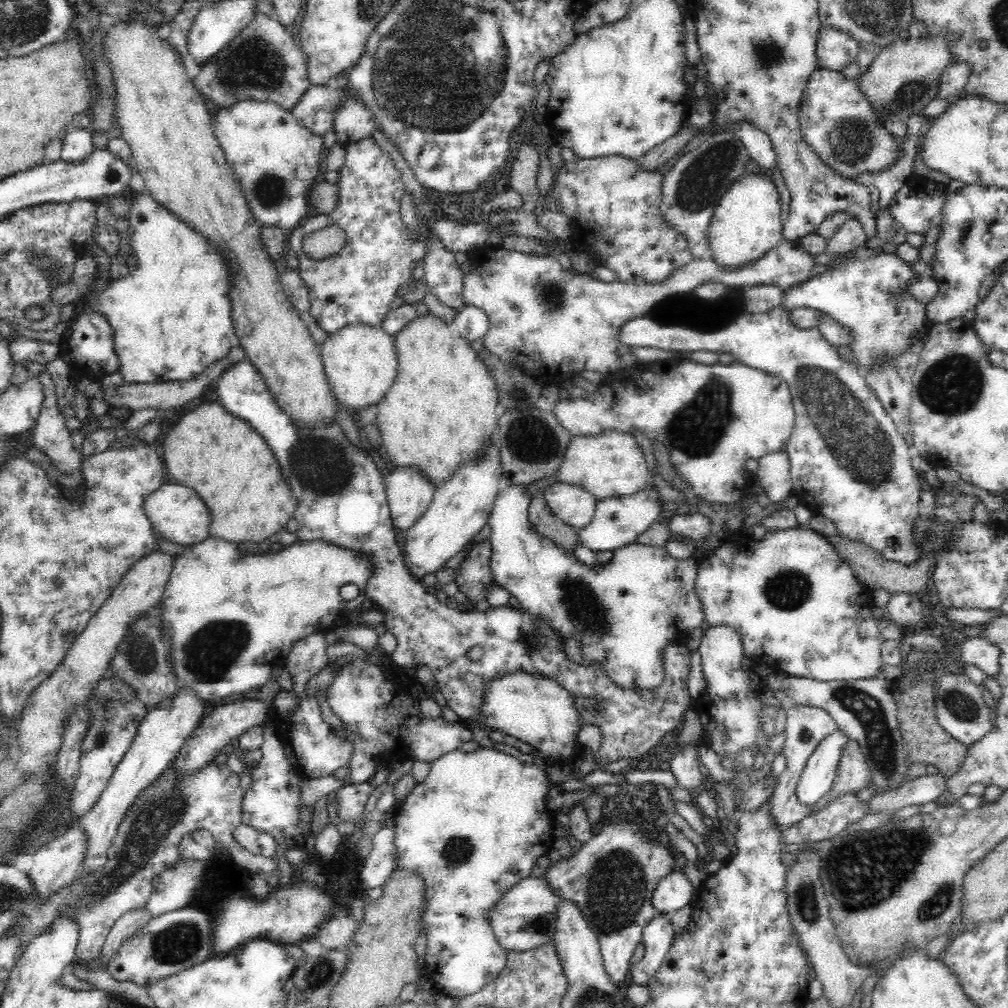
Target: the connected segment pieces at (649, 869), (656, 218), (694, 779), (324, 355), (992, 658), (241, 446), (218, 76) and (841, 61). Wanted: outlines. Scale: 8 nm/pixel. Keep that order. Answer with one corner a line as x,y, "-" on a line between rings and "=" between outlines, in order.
614,822
614,824
608,824
606,828
602,828
602,832
598,832
594,838
590,839
590,842
585,842
581,845
581,847
569,859
564,859
564,862
554,864
554,866
546,872
546,876
544,876
544,878
550,882
550,886
547,886
547,884
545,884
545,886
552,889
552,894
575,901
575,903
578,904
581,913
587,920
589,928
597,937
600,945
601,958
603,959
604,970
606,971
606,974
608,974
610,981
614,983
614,986
619,982
624,981
625,976
631,972
630,958
632,958
634,950
636,950
636,946
638,946
638,942
642,940
643,929
646,924
650,922
650,919
656,916
654,903
651,900
653,892
656,885
659,883
659,880
663,879
664,876
668,876
668,873
671,873
674,870
673,866
674,856
670,854
670,850
668,850
666,846
662,846
660,842
652,840
652,838
648,836
648,832
644,832
644,830
642,830
642,826
640,826
640,824
632,824
632,822
618,822
618,824
616,824
616,822
=
596,157
564,163
554,176
551,206
571,220
574,237
567,240
568,248
587,255
595,254
592,260
596,266
614,270
616,281
630,284
662,281
681,265
686,266
693,259
686,238
673,230
659,212
664,178
659,169
647,172
634,159
624,157
=
689,744
683,746
683,750
674,755
671,759
670,766
678,788
693,793
695,789
701,786
703,766
700,763
696,751
698,744
=
356,323
331,334
319,347
324,374
337,402
359,410
384,398
397,375
397,356
392,335
381,326
=
968,637
962,641
960,661
974,665
986,675
995,678
1000,670
1000,649
998,645
990,643
987,638
=
204,404
185,414
174,428
170,428
162,450
163,463
166,464
168,474
174,478
173,482
194,488
204,501
204,506
208,507
209,538
226,539
236,544
246,541
266,542
275,532
286,529
286,524
293,517
297,500
292,500
284,479
280,480
280,468
276,468
276,458
272,452
268,452
268,444
264,444
264,438
254,428
250,428
250,424
236,420
225,408
220,408
220,404
=
258,11
253,13
253,19
238,36
235,36
206,66
200,68
195,78
195,87
220,109
236,104
240,100
272,100
282,105
284,109
291,110
310,86
304,51
296,45
291,30
281,25
274,16
=
820,28
815,50
819,59
819,67
826,65
827,68
842,71
848,64
858,62
858,50
859,43
850,32
847,32
847,29

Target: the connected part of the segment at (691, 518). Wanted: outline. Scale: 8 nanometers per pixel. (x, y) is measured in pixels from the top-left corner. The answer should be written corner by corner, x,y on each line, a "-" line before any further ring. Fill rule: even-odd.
688,513
686,515
674,515
668,522
669,536
677,534
680,539
688,542
700,540
700,538
710,538
712,527
710,519
701,513

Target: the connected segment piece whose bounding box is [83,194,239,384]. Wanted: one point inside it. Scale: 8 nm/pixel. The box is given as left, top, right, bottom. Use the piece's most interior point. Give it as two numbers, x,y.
171,316

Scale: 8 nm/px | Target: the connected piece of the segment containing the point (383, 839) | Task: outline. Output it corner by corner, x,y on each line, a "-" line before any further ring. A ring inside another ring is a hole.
388,821
374,835
373,848
359,870
360,886
366,891
380,888
395,870
397,852
393,842
394,829
391,821

